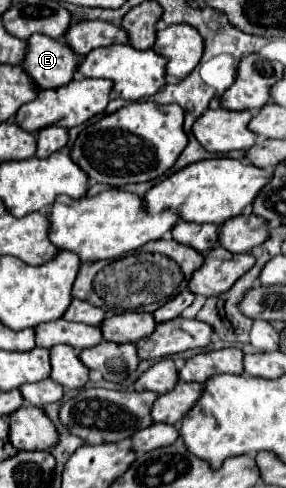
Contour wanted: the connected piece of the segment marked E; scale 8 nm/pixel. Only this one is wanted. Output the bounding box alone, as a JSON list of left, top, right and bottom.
[22,34,78,88]

